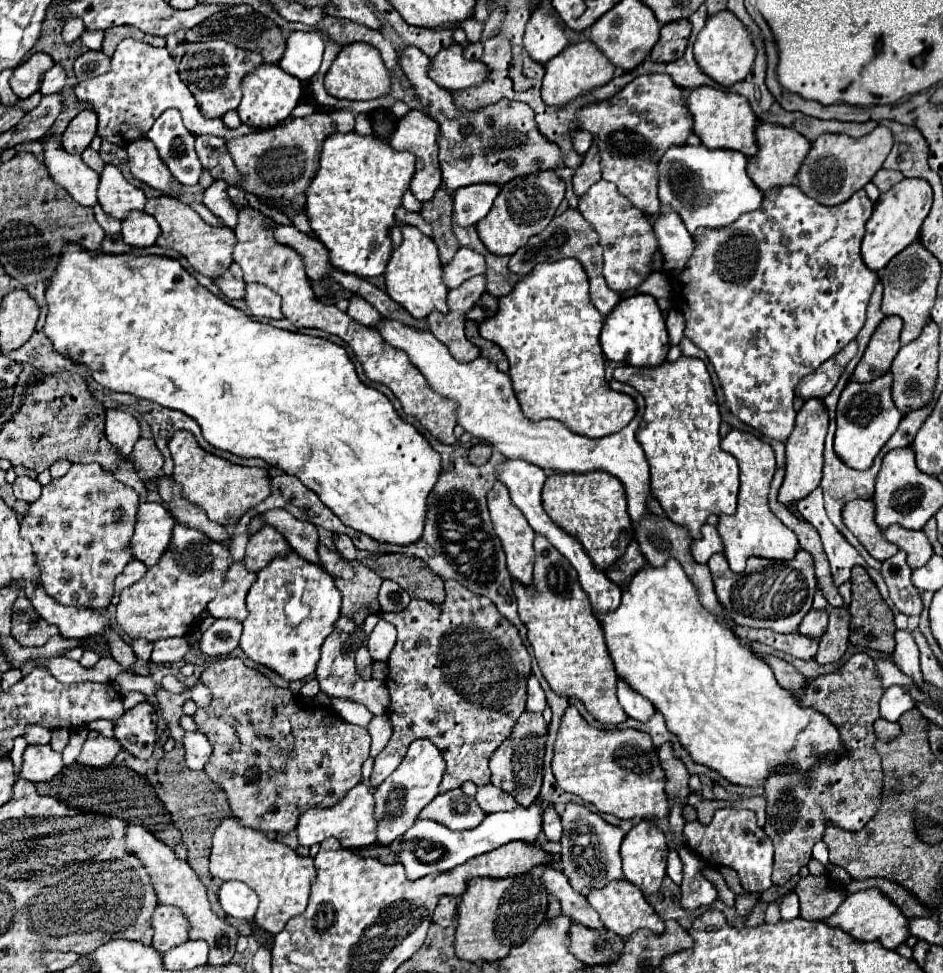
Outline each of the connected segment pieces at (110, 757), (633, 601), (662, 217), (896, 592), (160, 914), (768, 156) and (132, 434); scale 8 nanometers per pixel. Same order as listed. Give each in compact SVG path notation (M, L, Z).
M96 730L88 732L88 738L84 742L84 748L78 756L78 762L84 766L108 766L114 762L116 754L122 750L122 746L118 744L116 738L106 738Z
M668 560L662 568L648 566L636 572L628 592L622 592L620 608L600 616L600 624L620 678L628 680L636 692L664 714L668 730L680 738L698 764L718 770L730 782L756 786L782 764L798 764L802 770L808 770L820 756L836 758L844 752L836 726L820 712L800 708L796 698L778 686L770 666L742 646L732 630L718 622L712 612L702 608L694 584L676 560Z
M666 208L654 214L652 228L660 244L660 252L664 254L664 270L684 268L694 248L692 236L684 228L684 222L676 216L672 208Z
M900 550L892 558L884 560L880 572L888 584L894 606L906 616L920 616L924 606L922 606L920 590L914 588L914 584L912 584L912 578L910 578L912 570L906 564L904 552Z
M158 906L152 914L152 928L152 946L160 954L166 954L170 948L188 940L188 920L174 906Z
M760 122L756 126L756 140L758 140L758 154L748 158L748 168L746 168L752 182L764 192L774 186L794 184L796 172L798 172L804 156L810 150L810 142L804 140L804 136L800 136L792 128L784 128L780 124L764 124L764 122Z
M106 410L106 438L126 458L140 438L140 426L134 416L122 410Z

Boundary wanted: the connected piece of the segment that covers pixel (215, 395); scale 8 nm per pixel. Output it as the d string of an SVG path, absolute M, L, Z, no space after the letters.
M68 242L64 246L64 254L60 254L58 266L54 276L50 276L50 282L46 286L46 302L48 302L48 316L44 324L44 334L52 340L52 346L62 356L68 356L76 364L84 364L90 368L92 378L102 384L104 388L112 392L128 392L138 398L156 402L164 408L180 410L186 416L194 418L198 426L202 428L202 434L206 442L210 442L214 448L228 450L238 456L258 456L264 458L268 464L278 466L280 470L298 476L300 482L314 490L318 498L350 528L382 542L392 544L412 544L420 538L424 528L424 516L426 516L426 496L436 484L436 478L440 474L440 454L432 450L428 440L410 424L406 424L394 410L392 402L378 390L366 386L356 376L354 364L350 362L346 350L330 340L308 336L302 332L290 332L274 328L266 322L252 320L242 310L236 310L234 306L226 304L212 292L208 292L204 286L198 284L198 280L188 274L182 264L176 258L166 256L134 256L134 254L92 254L84 248L80 248L74 242Z

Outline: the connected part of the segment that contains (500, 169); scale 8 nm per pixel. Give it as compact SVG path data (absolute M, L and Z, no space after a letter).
M404 46L400 66L412 82L420 104L440 126L438 160L442 170L442 182L450 192L456 192L462 186L486 182L504 186L514 178L540 174L544 170L556 170L560 166L560 148L556 148L556 144L548 144L548 140L544 140L544 136L536 132L534 112L532 108L528 108L528 104L498 100L496 104L488 104L488 108L456 110L452 92L440 88L428 76L430 58L424 56L420 48Z

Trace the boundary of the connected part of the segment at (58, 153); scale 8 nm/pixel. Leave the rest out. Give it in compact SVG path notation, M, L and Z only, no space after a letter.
M56 134L42 138L44 146L44 164L52 180L68 190L68 194L82 206L94 206L98 202L98 174L84 164L84 160L76 154L70 154L62 148Z

